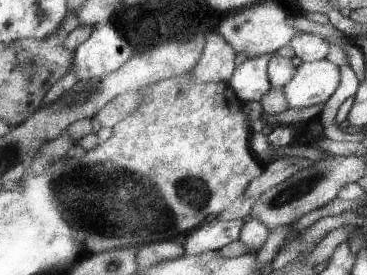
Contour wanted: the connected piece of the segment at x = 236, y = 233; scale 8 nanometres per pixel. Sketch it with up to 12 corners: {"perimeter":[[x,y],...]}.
{"perimeter":[[247,218],[211,219],[188,234],[187,253],[218,251],[241,239]]}

